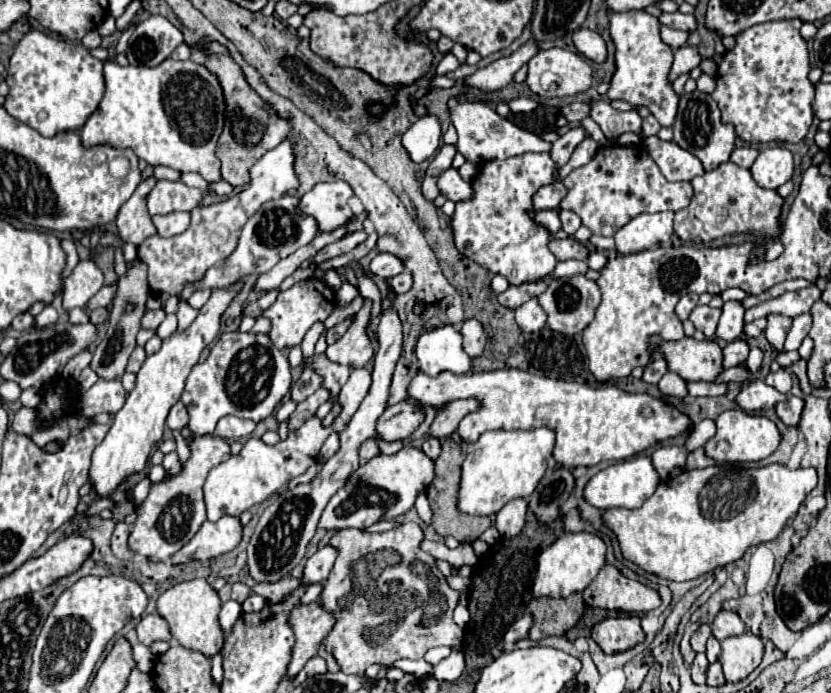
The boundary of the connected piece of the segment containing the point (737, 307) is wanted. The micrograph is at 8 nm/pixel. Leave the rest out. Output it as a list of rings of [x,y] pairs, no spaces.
[[[738,300],[726,302],[722,308],[716,336],[726,342],[732,342],[742,334],[742,330],[744,330],[744,306]]]

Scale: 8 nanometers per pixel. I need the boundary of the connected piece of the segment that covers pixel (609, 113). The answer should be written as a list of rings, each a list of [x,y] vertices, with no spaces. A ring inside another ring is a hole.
[[[598,100],[598,102],[592,102],[590,116],[602,128],[602,132],[606,134],[606,138],[620,136],[624,132],[640,132],[642,118],[638,116],[636,110],[620,112],[620,110],[614,110],[610,106],[610,102]]]

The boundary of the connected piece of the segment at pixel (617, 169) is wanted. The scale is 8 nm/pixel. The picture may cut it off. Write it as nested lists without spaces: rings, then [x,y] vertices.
[[[642,144],[600,148],[588,164],[572,170],[572,174],[564,178],[564,186],[568,188],[568,194],[560,202],[560,208],[576,212],[582,224],[596,236],[614,236],[642,212],[678,212],[686,208],[694,196],[690,182],[668,182]]]

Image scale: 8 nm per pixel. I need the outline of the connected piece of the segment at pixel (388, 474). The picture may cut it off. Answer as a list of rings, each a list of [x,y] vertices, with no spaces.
[[[404,444],[402,450],[392,456],[378,454],[376,458],[360,466],[348,478],[348,482],[330,498],[318,526],[324,530],[366,528],[374,522],[392,520],[400,514],[406,514],[416,504],[418,494],[428,490],[434,476],[434,462],[412,444]]]

